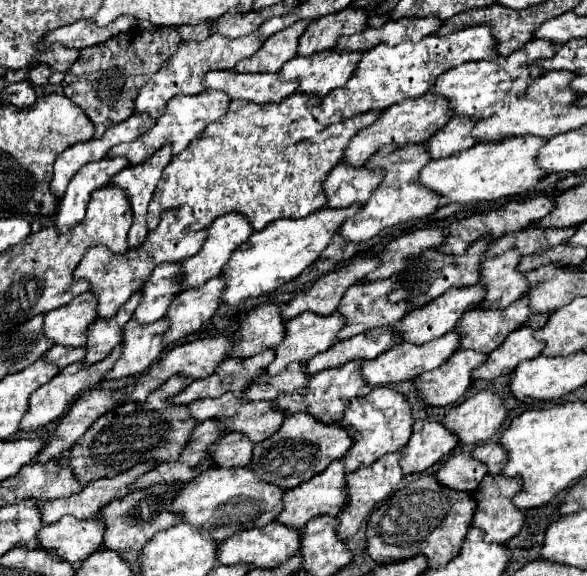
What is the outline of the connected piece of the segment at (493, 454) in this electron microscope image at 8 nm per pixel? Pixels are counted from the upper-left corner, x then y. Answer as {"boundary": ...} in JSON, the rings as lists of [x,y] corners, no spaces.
{"boundary":[[[483,444],[483,446],[477,446],[473,452],[471,452],[473,458],[477,460],[483,460],[485,466],[487,466],[487,474],[491,476],[497,476],[501,474],[505,462],[507,462],[507,454],[503,450],[501,444]]]}

